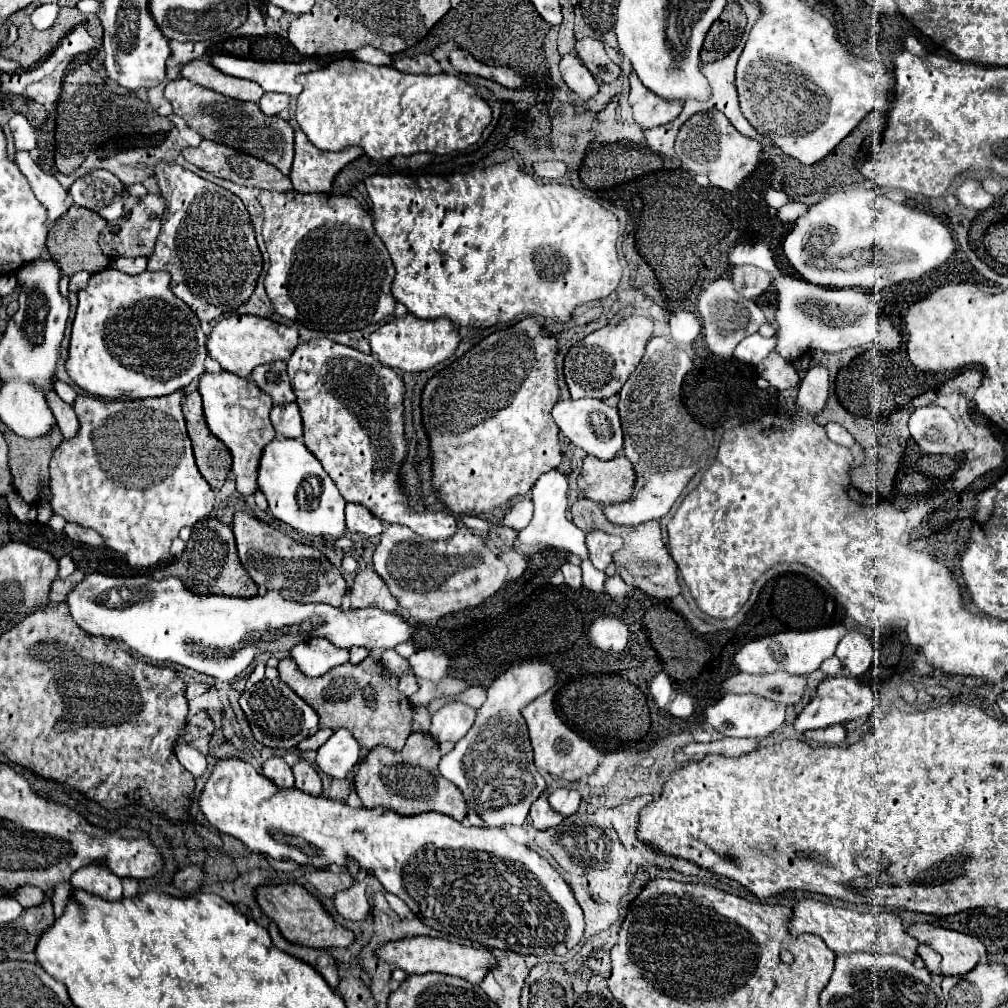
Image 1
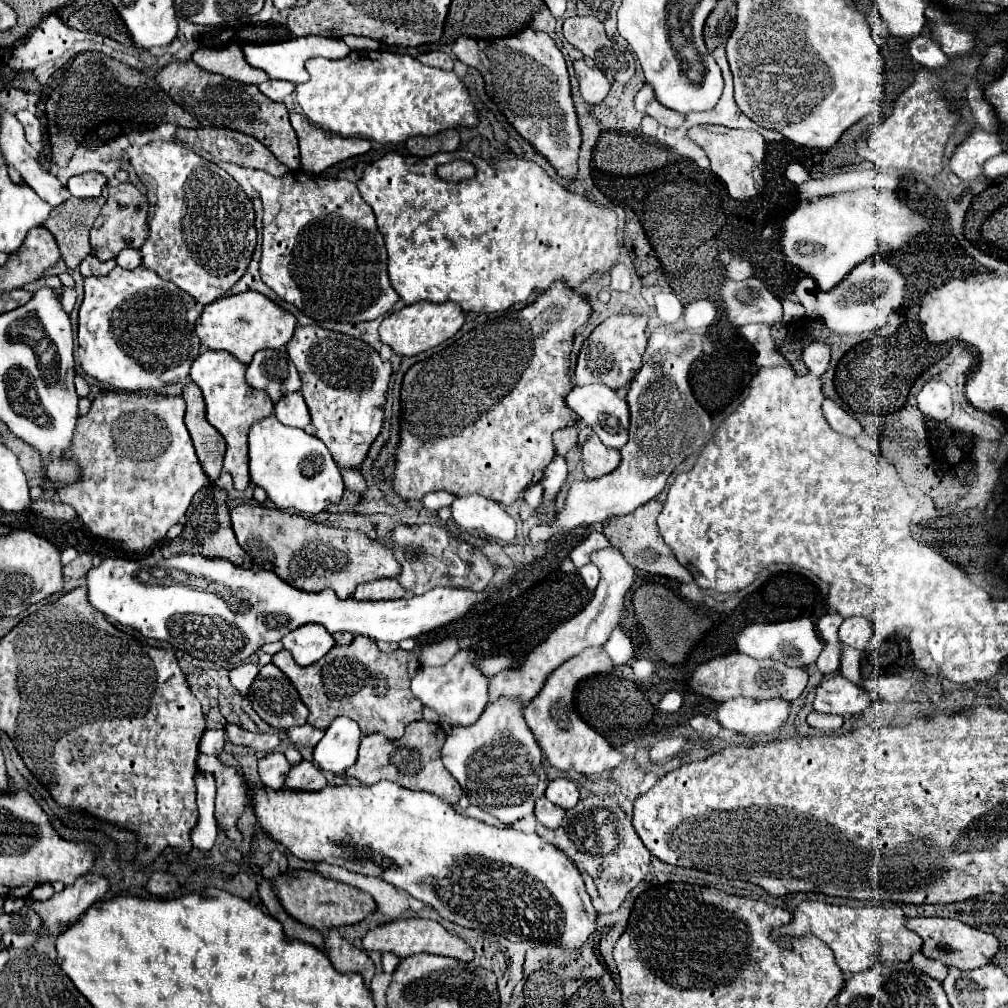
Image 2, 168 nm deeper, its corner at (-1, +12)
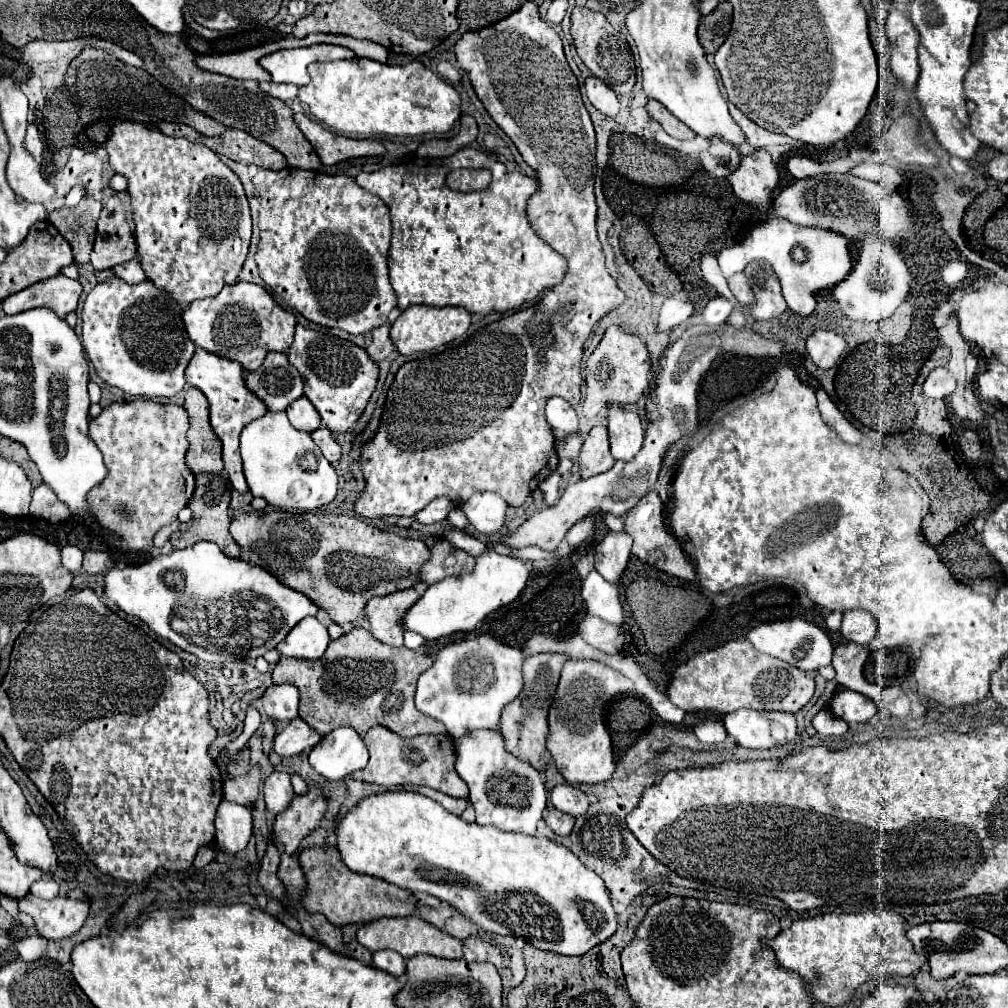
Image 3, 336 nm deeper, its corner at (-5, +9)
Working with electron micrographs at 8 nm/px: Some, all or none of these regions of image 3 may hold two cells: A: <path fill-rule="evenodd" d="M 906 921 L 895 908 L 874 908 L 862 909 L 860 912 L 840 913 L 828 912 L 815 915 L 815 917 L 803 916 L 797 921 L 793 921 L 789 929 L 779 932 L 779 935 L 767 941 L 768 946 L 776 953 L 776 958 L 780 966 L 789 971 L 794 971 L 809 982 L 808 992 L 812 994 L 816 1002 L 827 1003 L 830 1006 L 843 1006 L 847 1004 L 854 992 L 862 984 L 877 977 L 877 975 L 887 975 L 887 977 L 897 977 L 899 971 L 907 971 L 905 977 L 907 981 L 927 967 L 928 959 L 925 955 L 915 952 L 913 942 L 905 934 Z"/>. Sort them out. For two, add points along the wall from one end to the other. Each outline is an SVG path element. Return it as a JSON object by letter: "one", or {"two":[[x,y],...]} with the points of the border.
{"A":"one"}

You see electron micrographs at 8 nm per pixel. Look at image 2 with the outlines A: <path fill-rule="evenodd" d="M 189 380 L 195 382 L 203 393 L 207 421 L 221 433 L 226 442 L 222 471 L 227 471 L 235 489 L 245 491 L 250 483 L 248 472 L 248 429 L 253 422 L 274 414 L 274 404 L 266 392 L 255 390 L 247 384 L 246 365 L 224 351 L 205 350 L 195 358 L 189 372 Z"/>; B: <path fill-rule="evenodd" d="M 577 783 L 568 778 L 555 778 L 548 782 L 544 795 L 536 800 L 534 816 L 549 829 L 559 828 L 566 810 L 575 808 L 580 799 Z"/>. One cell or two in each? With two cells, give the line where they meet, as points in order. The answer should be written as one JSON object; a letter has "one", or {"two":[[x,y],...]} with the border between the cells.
{"A":"one","B":{"two":[[543,795],[554,803],[565,811]]}}

